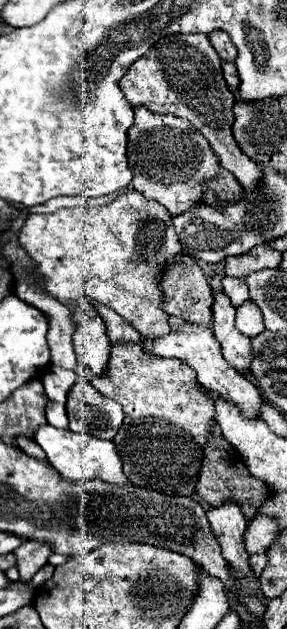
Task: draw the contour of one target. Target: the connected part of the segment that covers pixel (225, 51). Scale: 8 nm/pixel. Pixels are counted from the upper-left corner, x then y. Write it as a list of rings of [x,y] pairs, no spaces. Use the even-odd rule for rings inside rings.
[[[214,31],[208,39],[210,39],[212,47],[216,49],[216,53],[220,55],[220,59],[222,59],[224,63],[236,59],[236,47],[234,47],[234,43],[230,41],[228,33],[224,33],[224,31]]]

